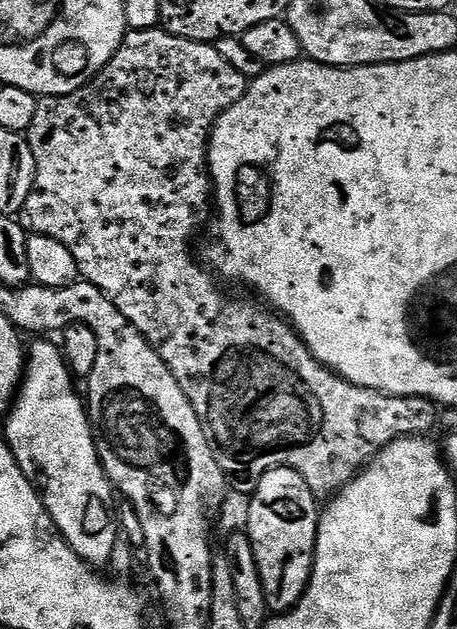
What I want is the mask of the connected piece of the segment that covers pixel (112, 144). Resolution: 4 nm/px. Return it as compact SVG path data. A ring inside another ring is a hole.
M162 27L132 29L123 38L113 59L109 59L107 66L87 85L82 85L69 95L39 98L37 115L33 115L33 123L25 134L35 160L35 186L31 189L29 199L25 199L25 203L19 208L17 220L28 234L65 243L65 247L69 247L69 252L73 254L73 259L77 259L80 278L96 285L114 303L117 311L121 311L121 315L125 315L125 319L129 319L129 323L133 323L133 327L143 333L143 338L150 343L153 351L161 355L169 371L173 371L173 379L181 383L181 391L185 391L189 403L193 403L193 411L197 411L197 419L205 431L205 439L209 439L209 447L217 463L221 463L228 478L233 479L234 488L236 485L244 495L250 495L269 471L295 469L307 480L315 494L334 495L344 489L358 473L362 473L365 466L382 449L389 447L389 443L399 440L400 437L430 434L430 429L435 425L437 406L434 401L424 397L394 397L349 383L343 377L337 376L332 369L326 369L309 351L303 338L286 320L281 319L278 312L272 311L258 300L234 301L233 298L226 297L215 286L216 278L202 264L195 265L195 257L191 254L191 240L206 221L208 224L213 213L213 186L207 168L207 147L211 140L211 131L215 128L219 116L246 95L249 84L248 78L243 78L242 71L221 50L215 48L219 47L206 41L190 41L178 37Z

